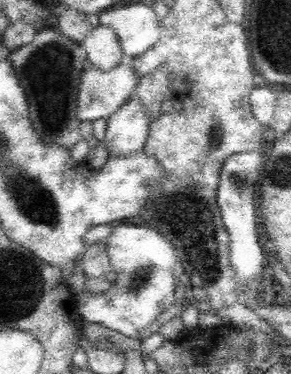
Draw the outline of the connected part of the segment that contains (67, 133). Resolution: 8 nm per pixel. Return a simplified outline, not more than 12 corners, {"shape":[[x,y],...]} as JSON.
{"shape":[[56,28],[9,54],[46,143],[81,139],[77,96],[91,67]]}

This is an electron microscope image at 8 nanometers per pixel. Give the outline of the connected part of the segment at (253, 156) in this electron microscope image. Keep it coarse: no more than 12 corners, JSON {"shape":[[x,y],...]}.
{"shape":[[260,152],[224,161],[217,202],[238,290],[258,278]]}

